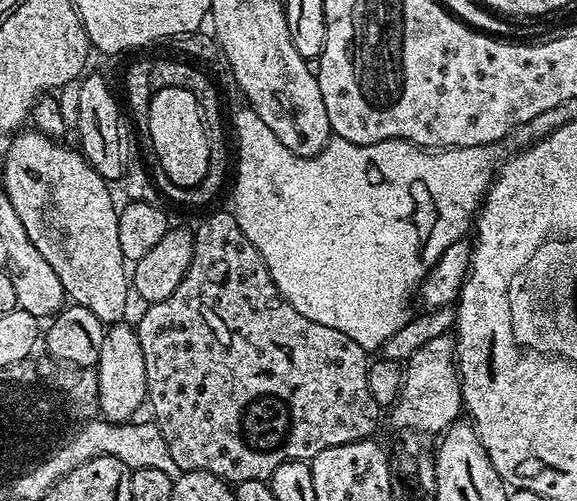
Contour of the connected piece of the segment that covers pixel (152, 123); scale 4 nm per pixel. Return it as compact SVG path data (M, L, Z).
M167 85L156 91L148 109L146 133L152 140L159 168L171 184L190 187L202 183L210 167L210 147L200 100L194 94L177 85Z

